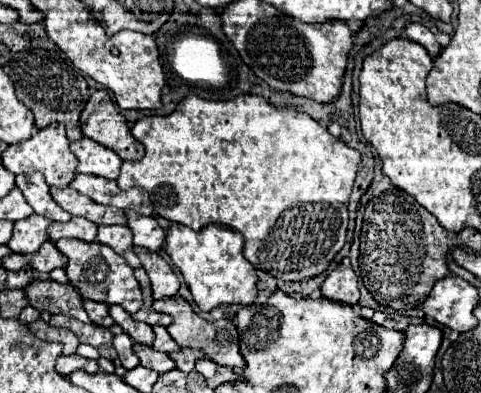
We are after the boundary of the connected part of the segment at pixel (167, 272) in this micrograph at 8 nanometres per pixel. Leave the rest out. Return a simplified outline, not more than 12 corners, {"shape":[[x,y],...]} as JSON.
{"shape":[[135,247],[151,279],[153,299],[173,297],[179,279],[155,251]]}

